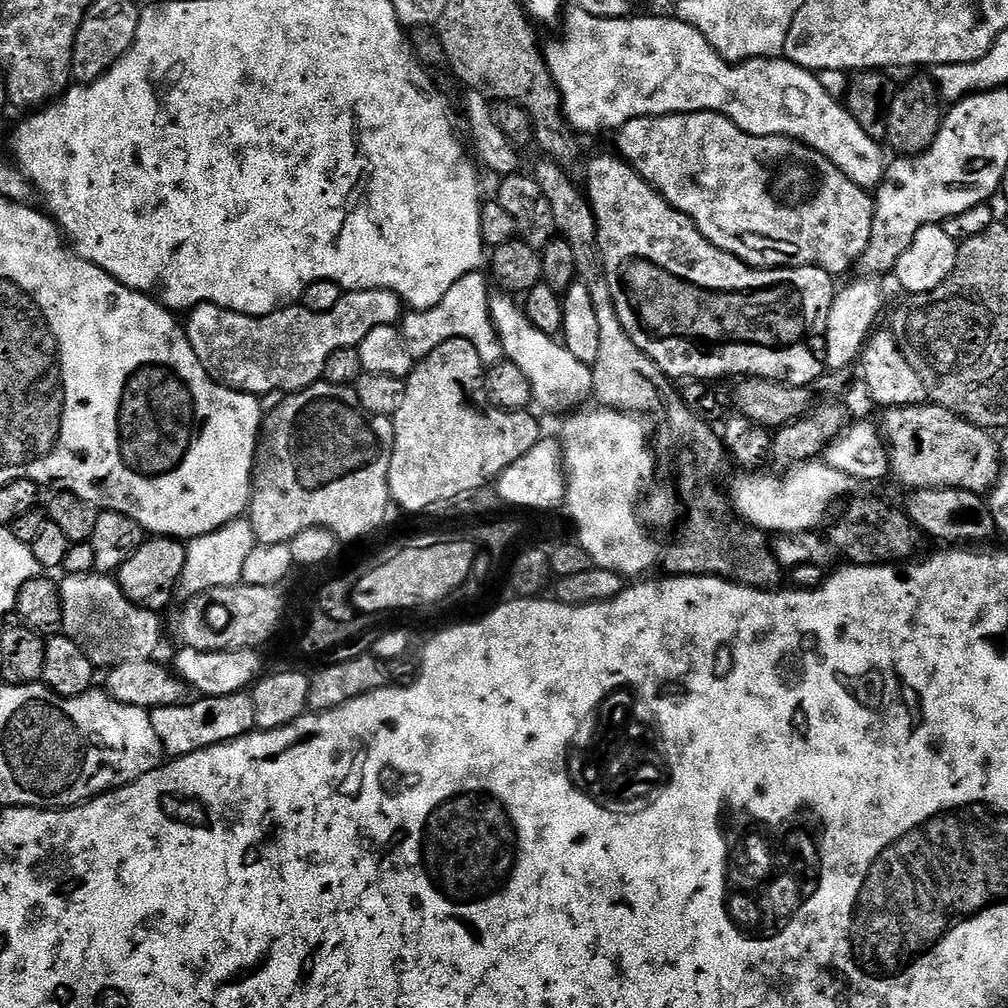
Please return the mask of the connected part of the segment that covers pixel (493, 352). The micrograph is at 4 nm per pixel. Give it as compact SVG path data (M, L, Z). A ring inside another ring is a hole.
M477 270L464 275L447 291L438 306L422 312L412 310L403 315L403 340L410 349L413 359L421 360L443 342L462 337L471 341L479 351L485 365L491 366L501 361L502 346L492 323L492 315L490 315L490 291L488 292L486 280L481 274L482 272Z

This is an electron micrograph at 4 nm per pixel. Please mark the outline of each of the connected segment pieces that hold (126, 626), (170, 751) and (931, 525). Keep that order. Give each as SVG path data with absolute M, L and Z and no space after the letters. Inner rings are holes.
M69 573L60 582L63 602L63 635L83 650L97 669L153 659L162 638L161 615L130 602L117 581L105 573Z
M247 691L235 692L229 696L205 696L194 700L165 708L151 709L154 734L158 734L165 753L169 757L189 756L190 753L203 748L225 744L228 740L246 736L256 728L254 702Z
M917 488L906 505L908 519L925 537L933 536L944 546L980 546L983 540L997 535L998 529L992 512L982 503L979 492L961 488Z

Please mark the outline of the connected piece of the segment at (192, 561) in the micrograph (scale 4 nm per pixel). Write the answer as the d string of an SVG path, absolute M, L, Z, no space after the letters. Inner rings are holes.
M246 518L232 520L208 535L196 536L185 547L187 556L177 584L177 595L189 600L210 589L232 588L241 583L242 567L245 566L246 558L250 556L250 551L256 547L257 542L252 523Z

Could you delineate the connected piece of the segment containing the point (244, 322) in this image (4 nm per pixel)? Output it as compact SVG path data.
M379 288L344 292L338 306L334 306L334 310L329 312L311 312L303 306L289 306L265 316L244 316L240 312L227 312L226 309L213 304L199 304L197 308L191 309L187 316L186 331L190 346L213 377L237 392L265 398L264 396L270 395L271 392L301 392L303 388L317 383L324 375L326 358L330 358L334 350L356 348L376 327L395 325L402 316L402 301L390 290Z

